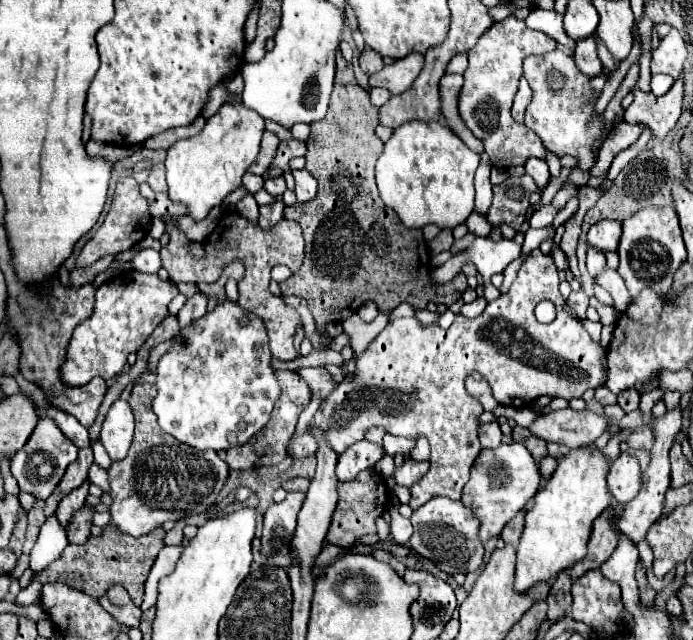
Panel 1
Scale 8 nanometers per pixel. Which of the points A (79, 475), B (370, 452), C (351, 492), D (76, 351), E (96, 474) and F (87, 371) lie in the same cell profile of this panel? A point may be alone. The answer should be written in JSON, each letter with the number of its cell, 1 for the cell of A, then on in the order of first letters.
{"A":1,"B":2,"C":3,"D":4,"E":5,"F":4}

